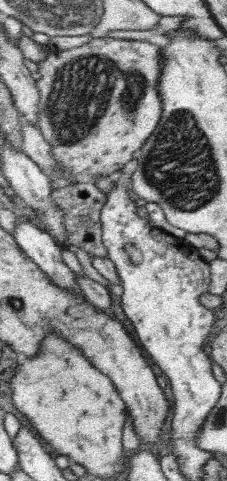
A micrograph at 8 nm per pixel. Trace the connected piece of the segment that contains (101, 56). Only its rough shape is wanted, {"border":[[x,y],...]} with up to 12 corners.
{"border":[[110,37],[38,64],[68,182],[123,170],[161,122],[163,49]]}

